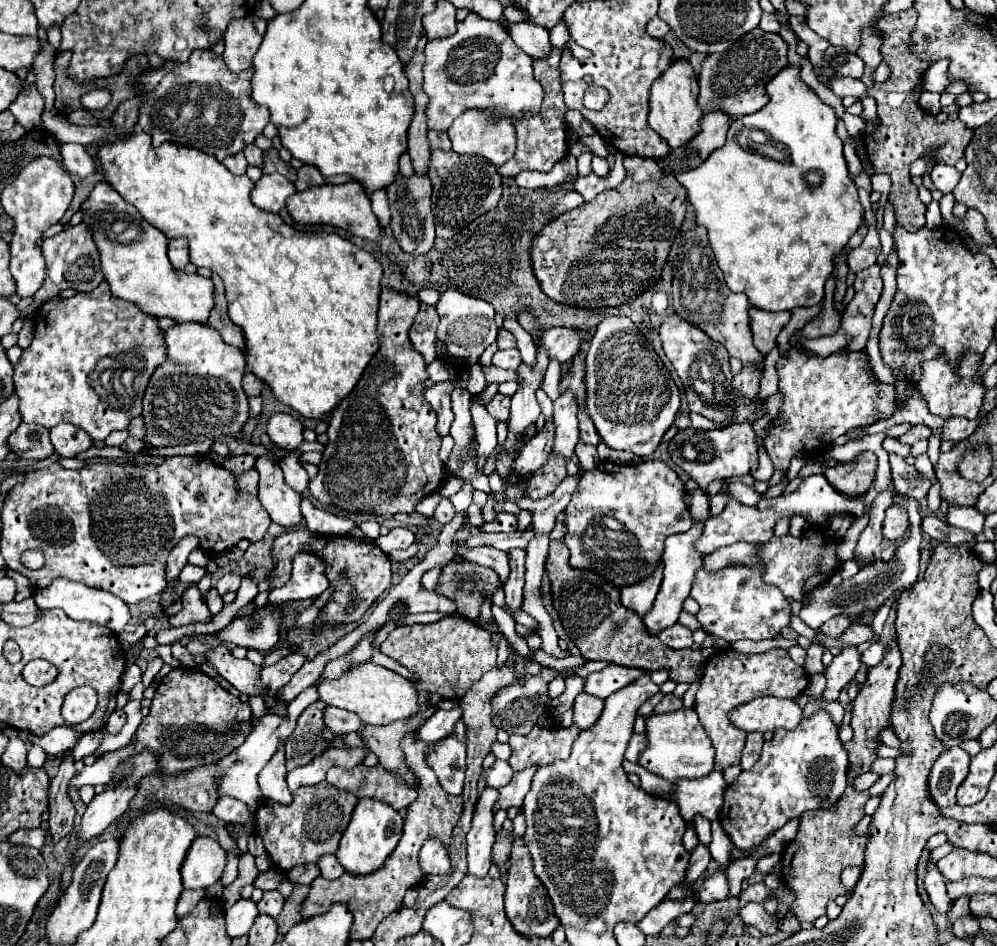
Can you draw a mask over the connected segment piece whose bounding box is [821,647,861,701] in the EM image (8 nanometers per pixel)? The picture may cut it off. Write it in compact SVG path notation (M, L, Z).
M847 647L841 651L841 655L833 657L831 665L823 671L827 685L825 685L821 699L823 701L837 701L841 689L855 677L859 665L861 665L861 655L857 653L855 647Z

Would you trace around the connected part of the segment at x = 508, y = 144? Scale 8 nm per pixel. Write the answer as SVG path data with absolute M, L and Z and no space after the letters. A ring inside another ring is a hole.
M465 111L461 113L453 125L449 127L449 139L453 143L453 151L459 155L481 155L489 159L495 167L501 167L507 159L511 159L515 151L515 127L509 119L497 119L497 123L489 123L489 111Z

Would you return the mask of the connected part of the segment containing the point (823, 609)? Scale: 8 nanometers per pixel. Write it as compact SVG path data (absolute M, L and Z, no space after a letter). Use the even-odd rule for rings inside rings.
M897 495L895 503L909 507L907 509L909 511L909 521L911 521L909 539L901 547L897 547L895 557L889 563L887 561L873 561L869 565L863 565L857 575L853 575L851 579L845 579L837 587L833 587L827 581L821 587L813 589L813 595L809 595L809 599L805 599L805 603L801 607L801 613L799 613L801 621L807 627L817 631L831 617L845 615L849 621L853 621L853 619L857 619L857 615L861 615L861 611L877 611L893 593L897 593L899 589L907 589L907 587L911 587L917 581L917 575L919 575L919 551L921 551L919 503L915 499L905 499L901 495Z

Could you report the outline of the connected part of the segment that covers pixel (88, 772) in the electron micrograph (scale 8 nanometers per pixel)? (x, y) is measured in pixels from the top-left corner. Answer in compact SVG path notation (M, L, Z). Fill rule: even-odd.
M127 745L115 753L109 753L101 759L97 759L93 765L83 767L83 771L79 775L73 777L71 787L83 787L83 785L109 785L109 783L117 783L117 779L113 779L113 771L117 771L117 767L121 767L121 763L133 753L133 745Z

